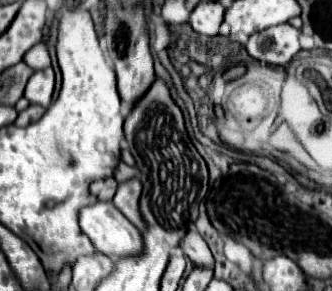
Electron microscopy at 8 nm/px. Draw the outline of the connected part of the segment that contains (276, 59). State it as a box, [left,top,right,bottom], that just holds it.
[245,24,301,66]

